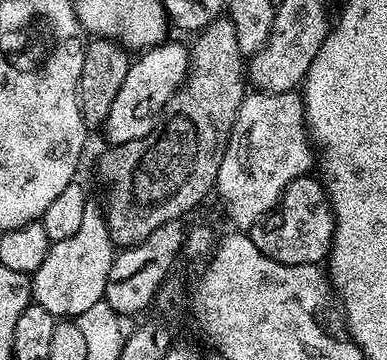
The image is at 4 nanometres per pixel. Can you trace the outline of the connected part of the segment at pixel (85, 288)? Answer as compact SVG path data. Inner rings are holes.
M90 202L82 217L82 226L70 238L55 241L48 249L48 257L38 266L36 272L31 273L32 278L32 303L42 306L51 316L57 318L75 318L80 316L90 306L94 306L99 300L104 299L106 282L110 274L114 245L108 229L108 218L103 207L96 202Z

